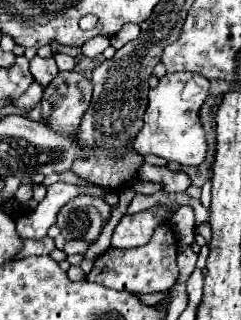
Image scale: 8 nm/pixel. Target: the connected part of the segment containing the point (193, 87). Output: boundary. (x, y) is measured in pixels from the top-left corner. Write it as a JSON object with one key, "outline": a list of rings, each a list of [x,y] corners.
{"outline":[[[173,72],[165,74],[155,88],[151,88],[149,94],[149,106],[145,112],[145,126],[137,134],[135,140],[129,142],[127,148],[119,148],[113,152],[115,158],[127,154],[129,150],[135,150],[141,156],[155,154],[171,162],[179,162],[183,166],[199,166],[205,160],[207,152],[207,140],[205,132],[201,128],[201,122],[197,118],[197,112],[207,98],[209,82],[207,78],[193,74],[193,72]]]}

